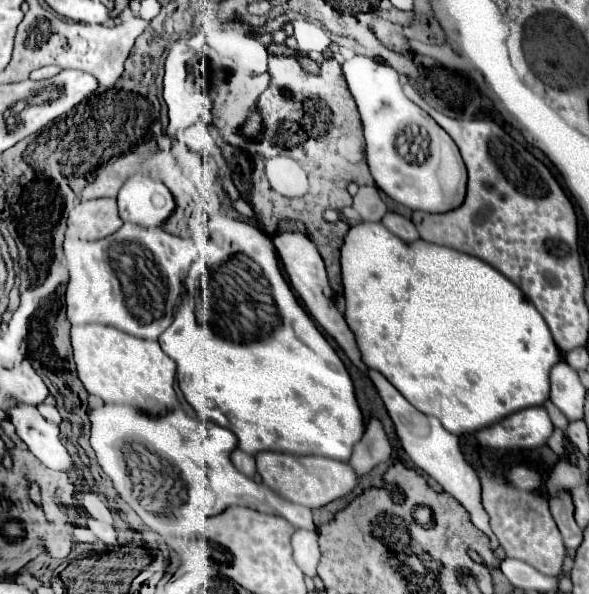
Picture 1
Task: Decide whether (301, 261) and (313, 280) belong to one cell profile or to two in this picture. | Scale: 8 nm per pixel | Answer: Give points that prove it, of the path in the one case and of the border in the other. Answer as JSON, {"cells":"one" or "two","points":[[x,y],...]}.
{"cells":"one","points":[[303,272]]}

